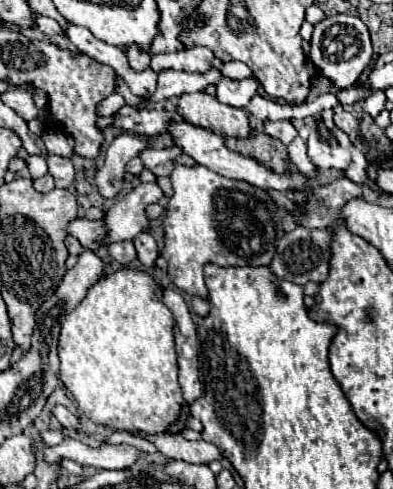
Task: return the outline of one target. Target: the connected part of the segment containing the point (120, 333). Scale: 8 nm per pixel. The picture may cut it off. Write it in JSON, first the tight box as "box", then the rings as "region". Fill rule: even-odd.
{"box":[59,268,189,434],"region":[[[121,268],[113,274],[107,274],[105,278],[101,278],[83,298],[83,302],[65,318],[63,326],[61,326],[61,336],[59,336],[59,378],[65,384],[65,388],[73,394],[73,398],[79,404],[79,410],[95,424],[101,424],[105,428],[113,428],[113,430],[121,430],[121,432],[147,432],[147,434],[159,434],[159,432],[169,432],[169,434],[177,434],[183,432],[185,428],[185,420],[189,416],[189,404],[183,400],[181,396],[181,386],[177,382],[177,354],[175,354],[175,344],[173,344],[173,314],[171,310],[161,302],[161,288],[155,284],[155,280],[141,270],[135,268]]]}

